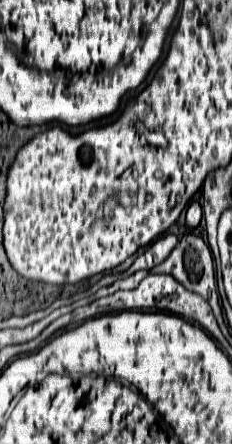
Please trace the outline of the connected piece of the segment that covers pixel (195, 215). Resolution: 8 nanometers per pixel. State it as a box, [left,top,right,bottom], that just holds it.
[186,201,202,229]

